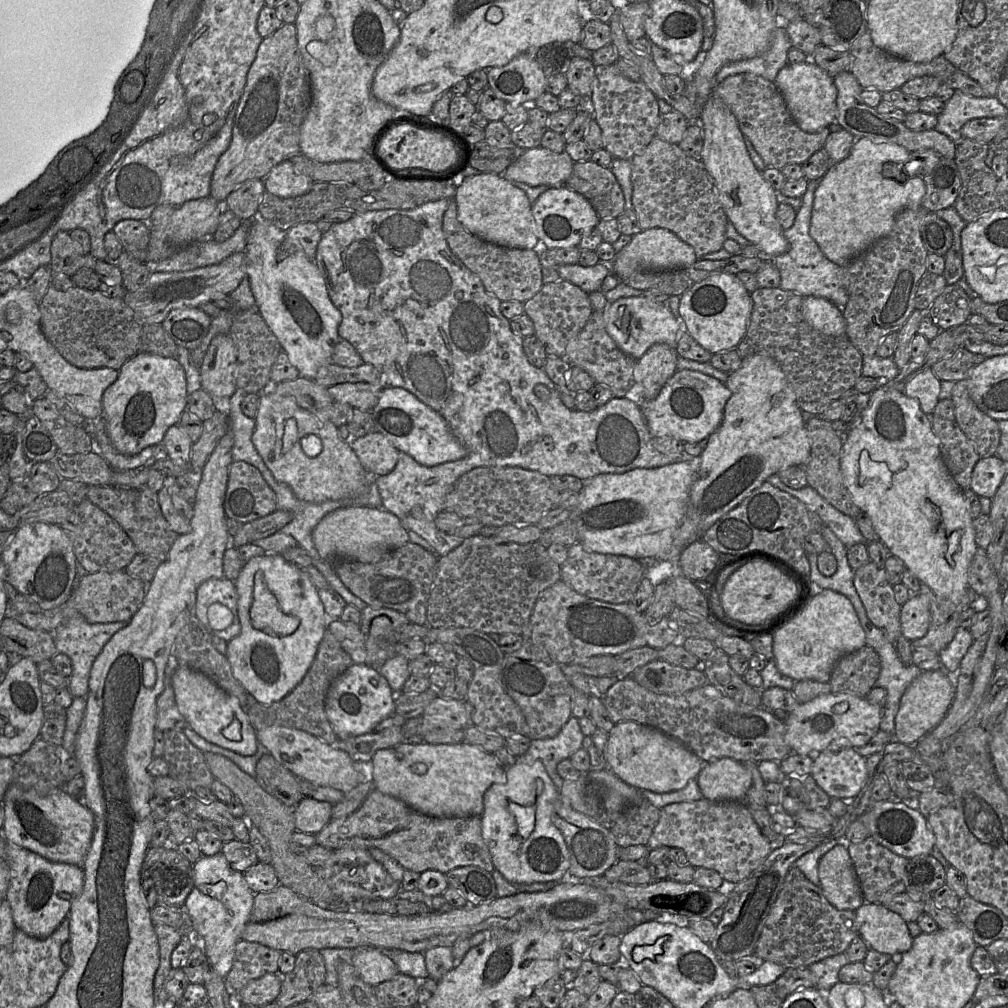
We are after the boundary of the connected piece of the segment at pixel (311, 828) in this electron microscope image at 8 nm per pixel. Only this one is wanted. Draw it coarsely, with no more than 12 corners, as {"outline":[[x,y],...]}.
{"outline":[[303,798],[296,830],[316,835],[332,819],[329,802]]}

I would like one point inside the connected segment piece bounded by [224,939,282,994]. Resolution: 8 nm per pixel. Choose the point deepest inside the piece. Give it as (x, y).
(252, 960)

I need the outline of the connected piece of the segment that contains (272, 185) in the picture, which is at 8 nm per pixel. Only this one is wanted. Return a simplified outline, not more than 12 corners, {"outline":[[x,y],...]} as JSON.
{"outline":[[290,160],[274,166],[263,180],[280,198],[306,194],[314,181]]}

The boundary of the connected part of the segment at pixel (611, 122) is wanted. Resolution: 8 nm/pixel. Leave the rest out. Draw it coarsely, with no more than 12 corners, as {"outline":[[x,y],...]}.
{"outline":[[616,65],[595,67],[603,146],[631,161],[656,136],[658,99]]}

